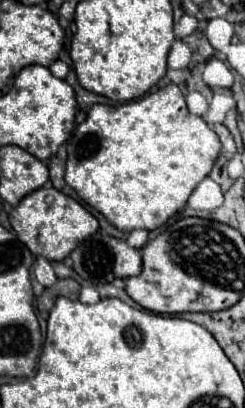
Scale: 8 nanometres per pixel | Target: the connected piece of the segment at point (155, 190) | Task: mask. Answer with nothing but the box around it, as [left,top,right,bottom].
[65,84,220,232]

